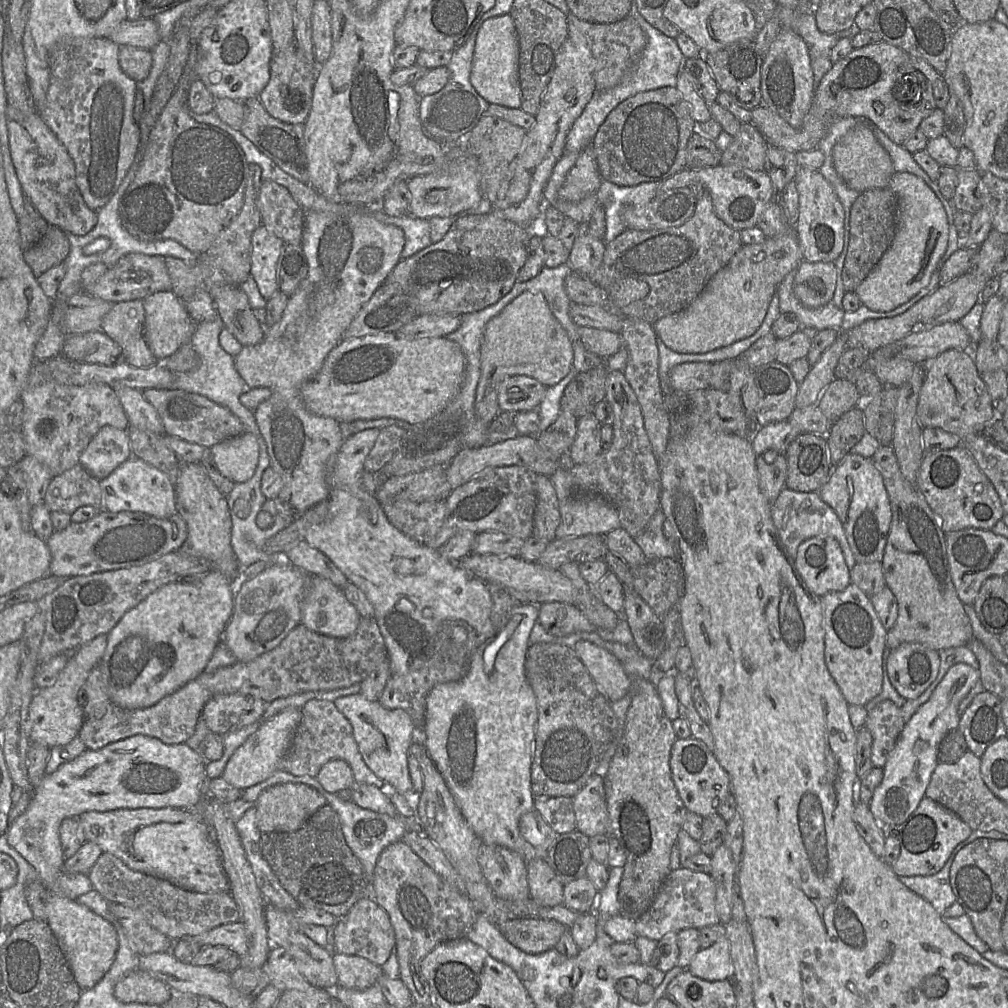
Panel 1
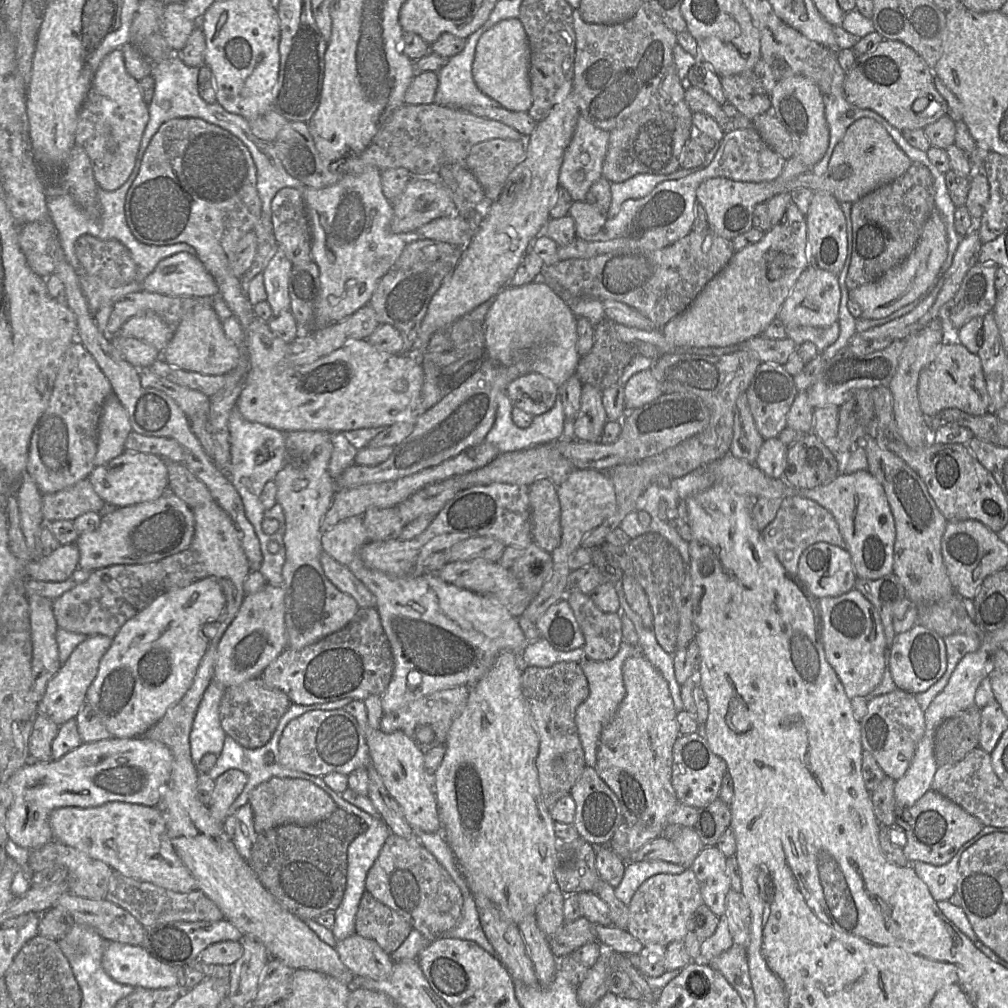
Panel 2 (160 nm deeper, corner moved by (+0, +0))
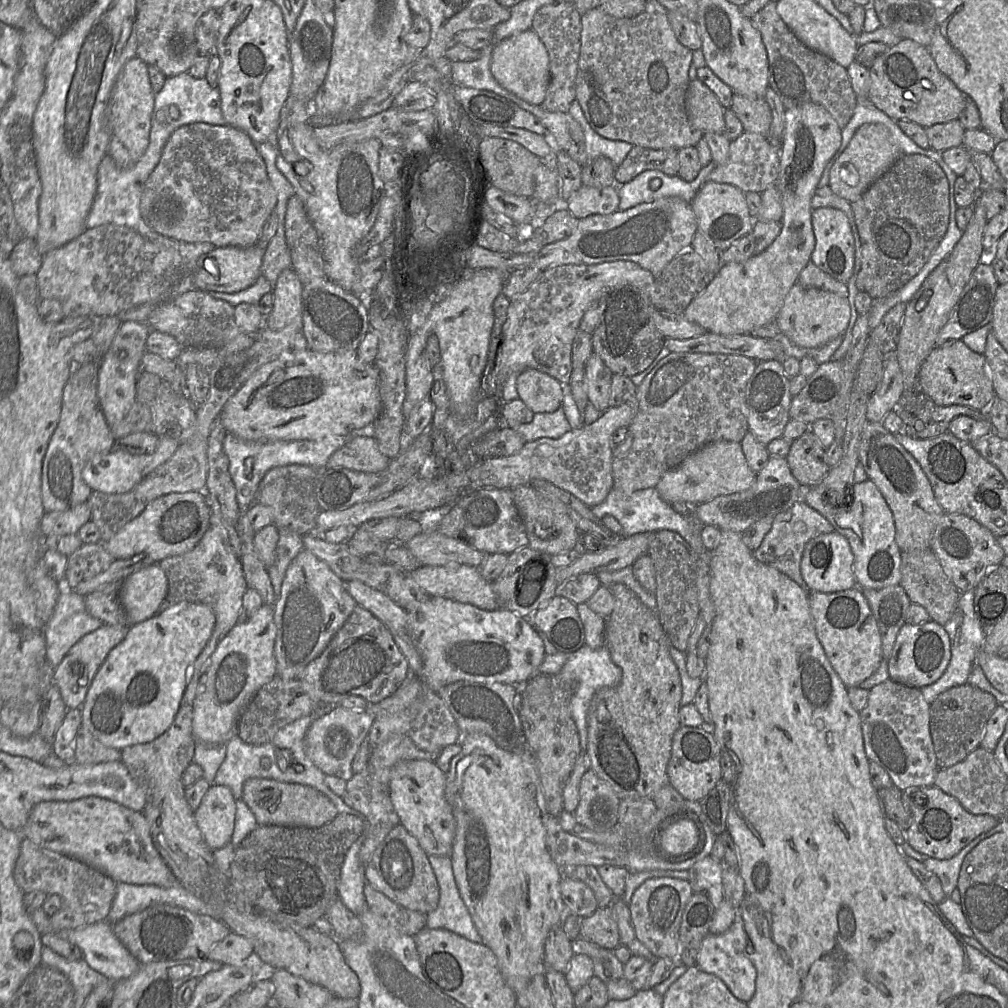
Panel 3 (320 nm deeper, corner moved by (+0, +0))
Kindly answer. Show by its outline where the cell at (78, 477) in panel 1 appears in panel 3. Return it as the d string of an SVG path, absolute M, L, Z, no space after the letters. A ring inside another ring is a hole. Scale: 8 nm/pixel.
M87 502L65 511L45 512L40 523L42 537L48 535L77 534L91 520L91 509Z

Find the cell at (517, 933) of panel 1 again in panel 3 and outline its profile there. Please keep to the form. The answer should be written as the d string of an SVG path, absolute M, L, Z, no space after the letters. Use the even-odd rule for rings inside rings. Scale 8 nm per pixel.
M611 906L598 908L590 916L583 918L579 937L607 950L619 947L619 929Z

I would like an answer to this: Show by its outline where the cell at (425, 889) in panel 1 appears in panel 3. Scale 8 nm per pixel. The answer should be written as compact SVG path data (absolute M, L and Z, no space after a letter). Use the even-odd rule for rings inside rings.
M399 823L385 837L365 867L366 882L395 903L414 911L428 914L439 902L439 885L428 855L417 839Z

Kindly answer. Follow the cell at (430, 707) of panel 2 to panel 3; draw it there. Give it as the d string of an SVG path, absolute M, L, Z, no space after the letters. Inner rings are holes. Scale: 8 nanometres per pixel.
M408 734L394 735L371 752L368 765L362 772L353 774L352 778L346 782L342 799L346 805L361 812L369 822L367 837L359 852L362 863L366 865L369 862L372 854L387 834L400 823L389 792L390 775L393 767L404 760L426 759L434 761L437 755L419 749Z

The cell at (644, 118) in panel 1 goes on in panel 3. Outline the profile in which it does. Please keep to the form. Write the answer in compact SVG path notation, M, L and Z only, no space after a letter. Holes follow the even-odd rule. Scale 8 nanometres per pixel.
M633 145L624 161L615 167L615 183L627 183L645 170L659 170L669 176L678 175L678 150Z

